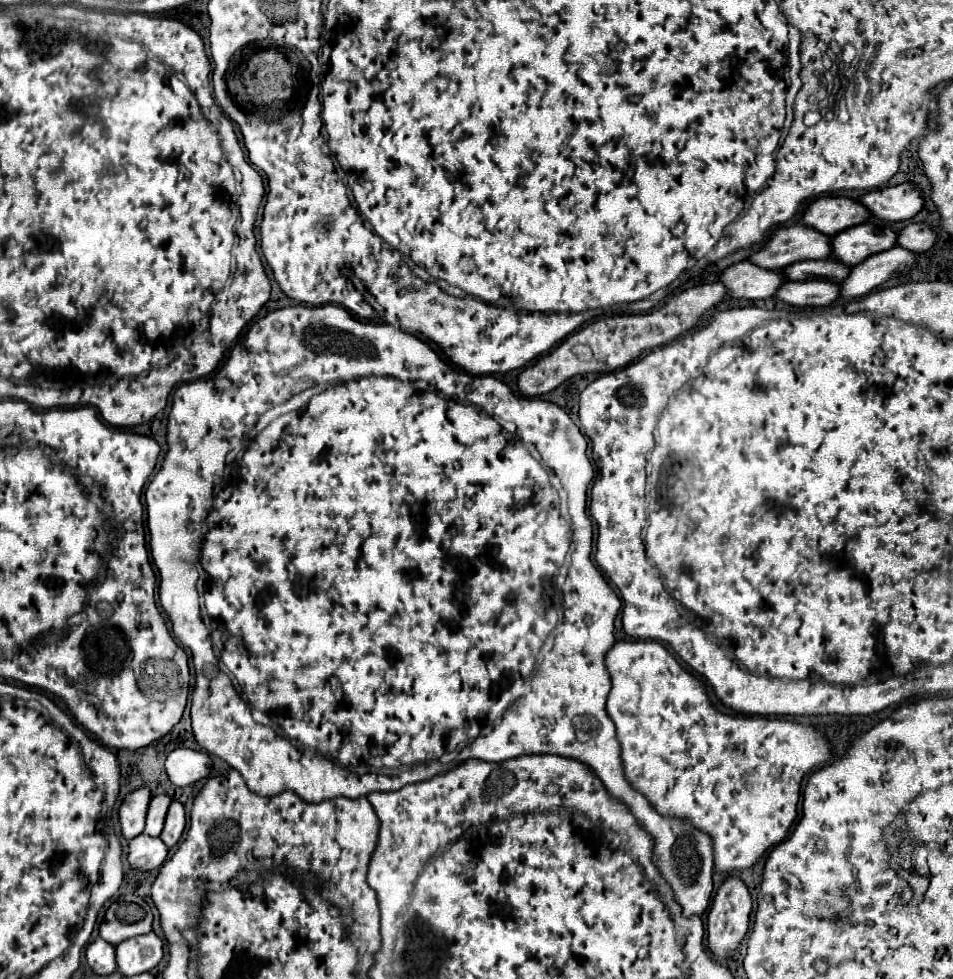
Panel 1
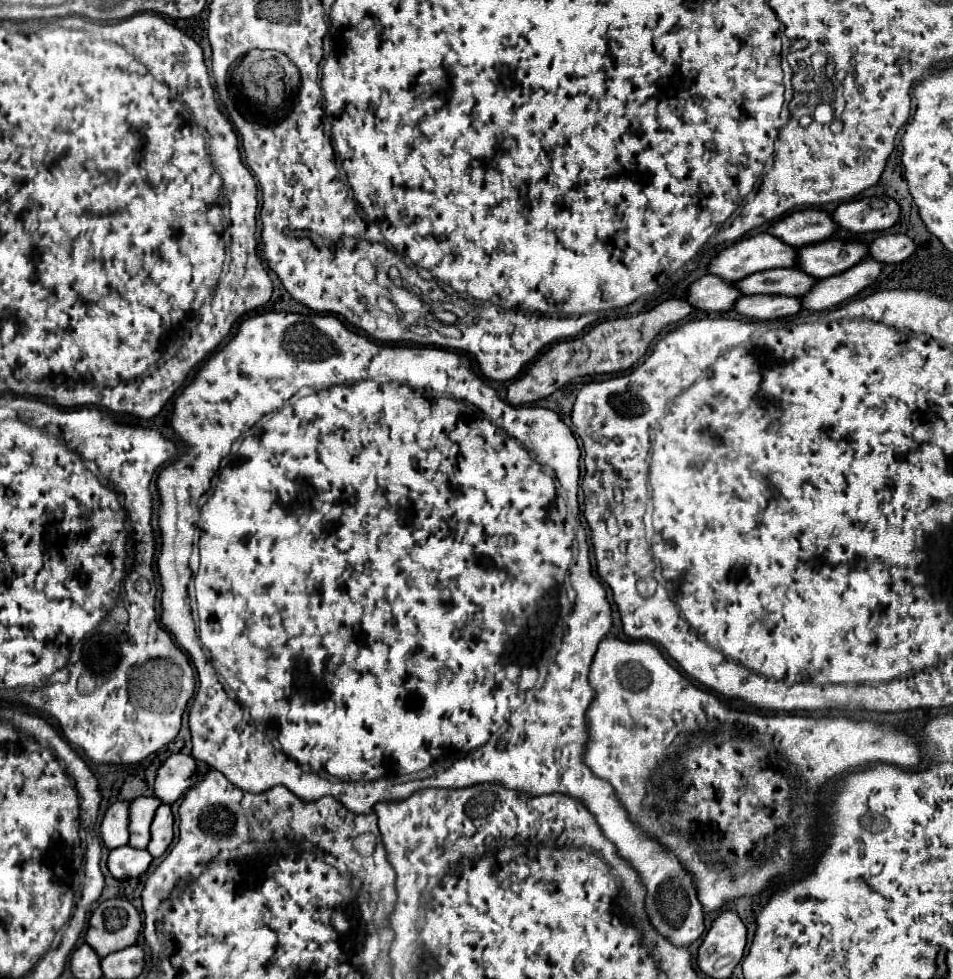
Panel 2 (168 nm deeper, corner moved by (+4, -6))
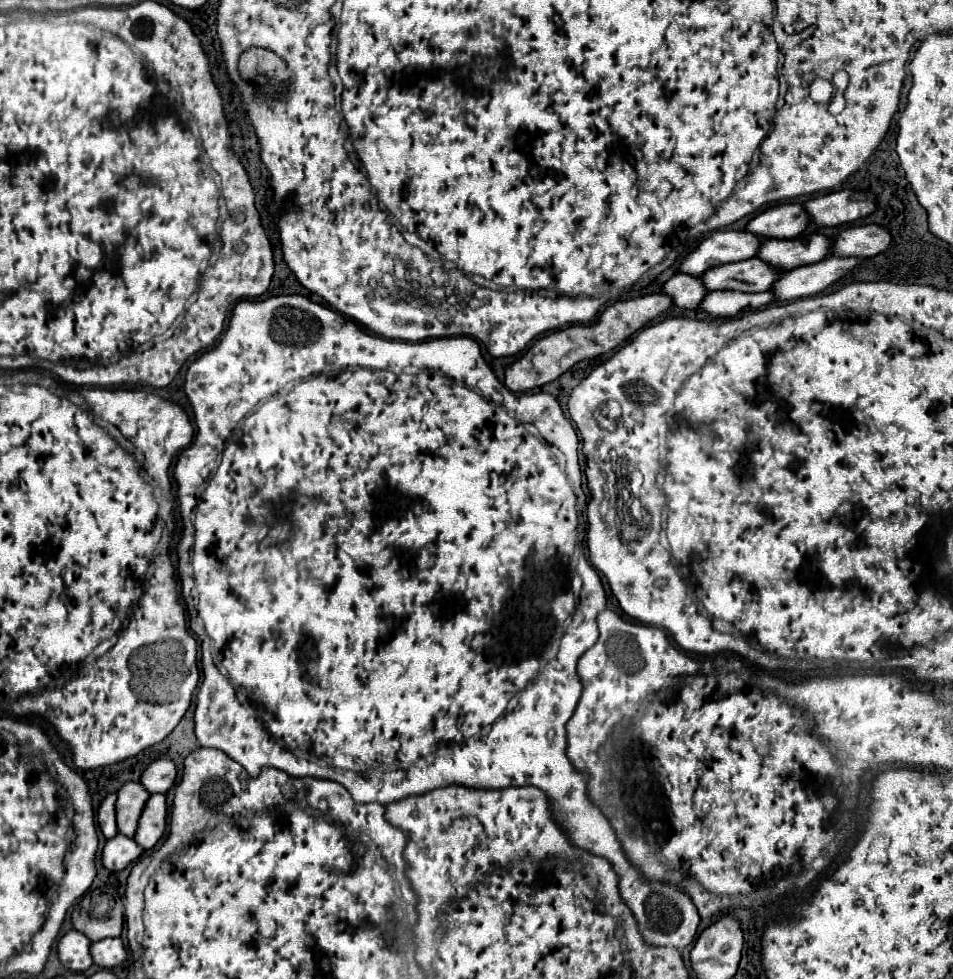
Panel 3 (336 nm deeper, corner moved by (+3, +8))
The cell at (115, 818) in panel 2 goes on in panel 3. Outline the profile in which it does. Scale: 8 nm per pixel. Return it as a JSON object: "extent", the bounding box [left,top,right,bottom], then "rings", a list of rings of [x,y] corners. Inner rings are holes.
{"extent":[96,794,118,838],"rings":[[[108,794],[102,800],[100,808],[98,808],[96,820],[98,820],[98,826],[100,826],[102,834],[104,834],[104,838],[112,838],[112,836],[118,834],[118,830],[116,830],[116,810],[114,810],[114,802],[116,802],[116,796],[114,794]]]}

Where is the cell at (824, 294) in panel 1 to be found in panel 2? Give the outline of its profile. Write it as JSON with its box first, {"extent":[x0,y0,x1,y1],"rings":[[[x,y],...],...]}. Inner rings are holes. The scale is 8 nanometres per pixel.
{"extent":[735,294,803,320],"rings":[[[757,294],[757,296],[739,298],[735,310],[753,320],[775,320],[775,318],[795,316],[797,312],[803,310],[803,302],[797,296]]]}

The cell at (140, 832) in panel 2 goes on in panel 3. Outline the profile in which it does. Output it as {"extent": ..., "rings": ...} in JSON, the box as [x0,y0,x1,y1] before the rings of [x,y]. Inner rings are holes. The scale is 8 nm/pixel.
{"extent":[116,782,150,838],"rings":[[[128,782],[116,792],[116,796],[118,796],[118,800],[116,800],[118,832],[128,838],[134,838],[138,818],[142,814],[146,800],[150,798],[150,794],[144,792],[144,788],[140,788],[140,782]]]}

